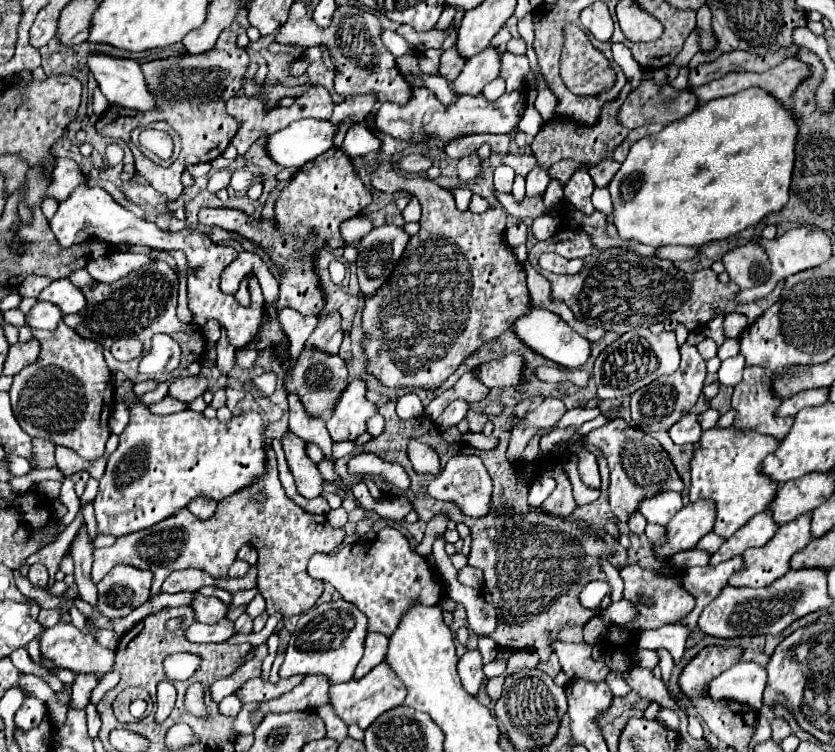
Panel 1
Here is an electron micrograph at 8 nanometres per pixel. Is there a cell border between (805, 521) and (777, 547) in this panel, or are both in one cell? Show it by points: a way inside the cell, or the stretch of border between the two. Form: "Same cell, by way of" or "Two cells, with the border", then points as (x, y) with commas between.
Same cell, by way of (799, 534)

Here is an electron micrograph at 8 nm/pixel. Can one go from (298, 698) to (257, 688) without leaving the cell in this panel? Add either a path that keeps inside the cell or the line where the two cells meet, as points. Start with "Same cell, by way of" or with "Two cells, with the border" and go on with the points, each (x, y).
Two cells, with the border (258, 704), (276, 699), (292, 691), (303, 681), (304, 676)

